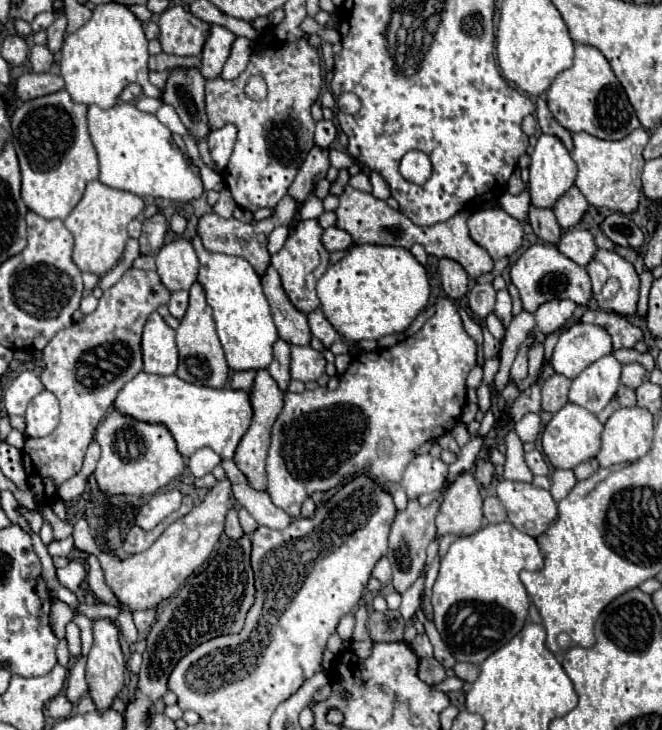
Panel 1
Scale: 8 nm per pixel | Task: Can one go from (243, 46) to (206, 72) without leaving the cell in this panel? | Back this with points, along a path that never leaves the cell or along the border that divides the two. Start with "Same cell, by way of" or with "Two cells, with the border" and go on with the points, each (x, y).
Two cells, with the border (221, 77), (223, 66), (225, 65), (225, 62), (227, 62), (227, 58), (231, 53), (233, 42), (235, 42), (235, 40), (238, 37)

